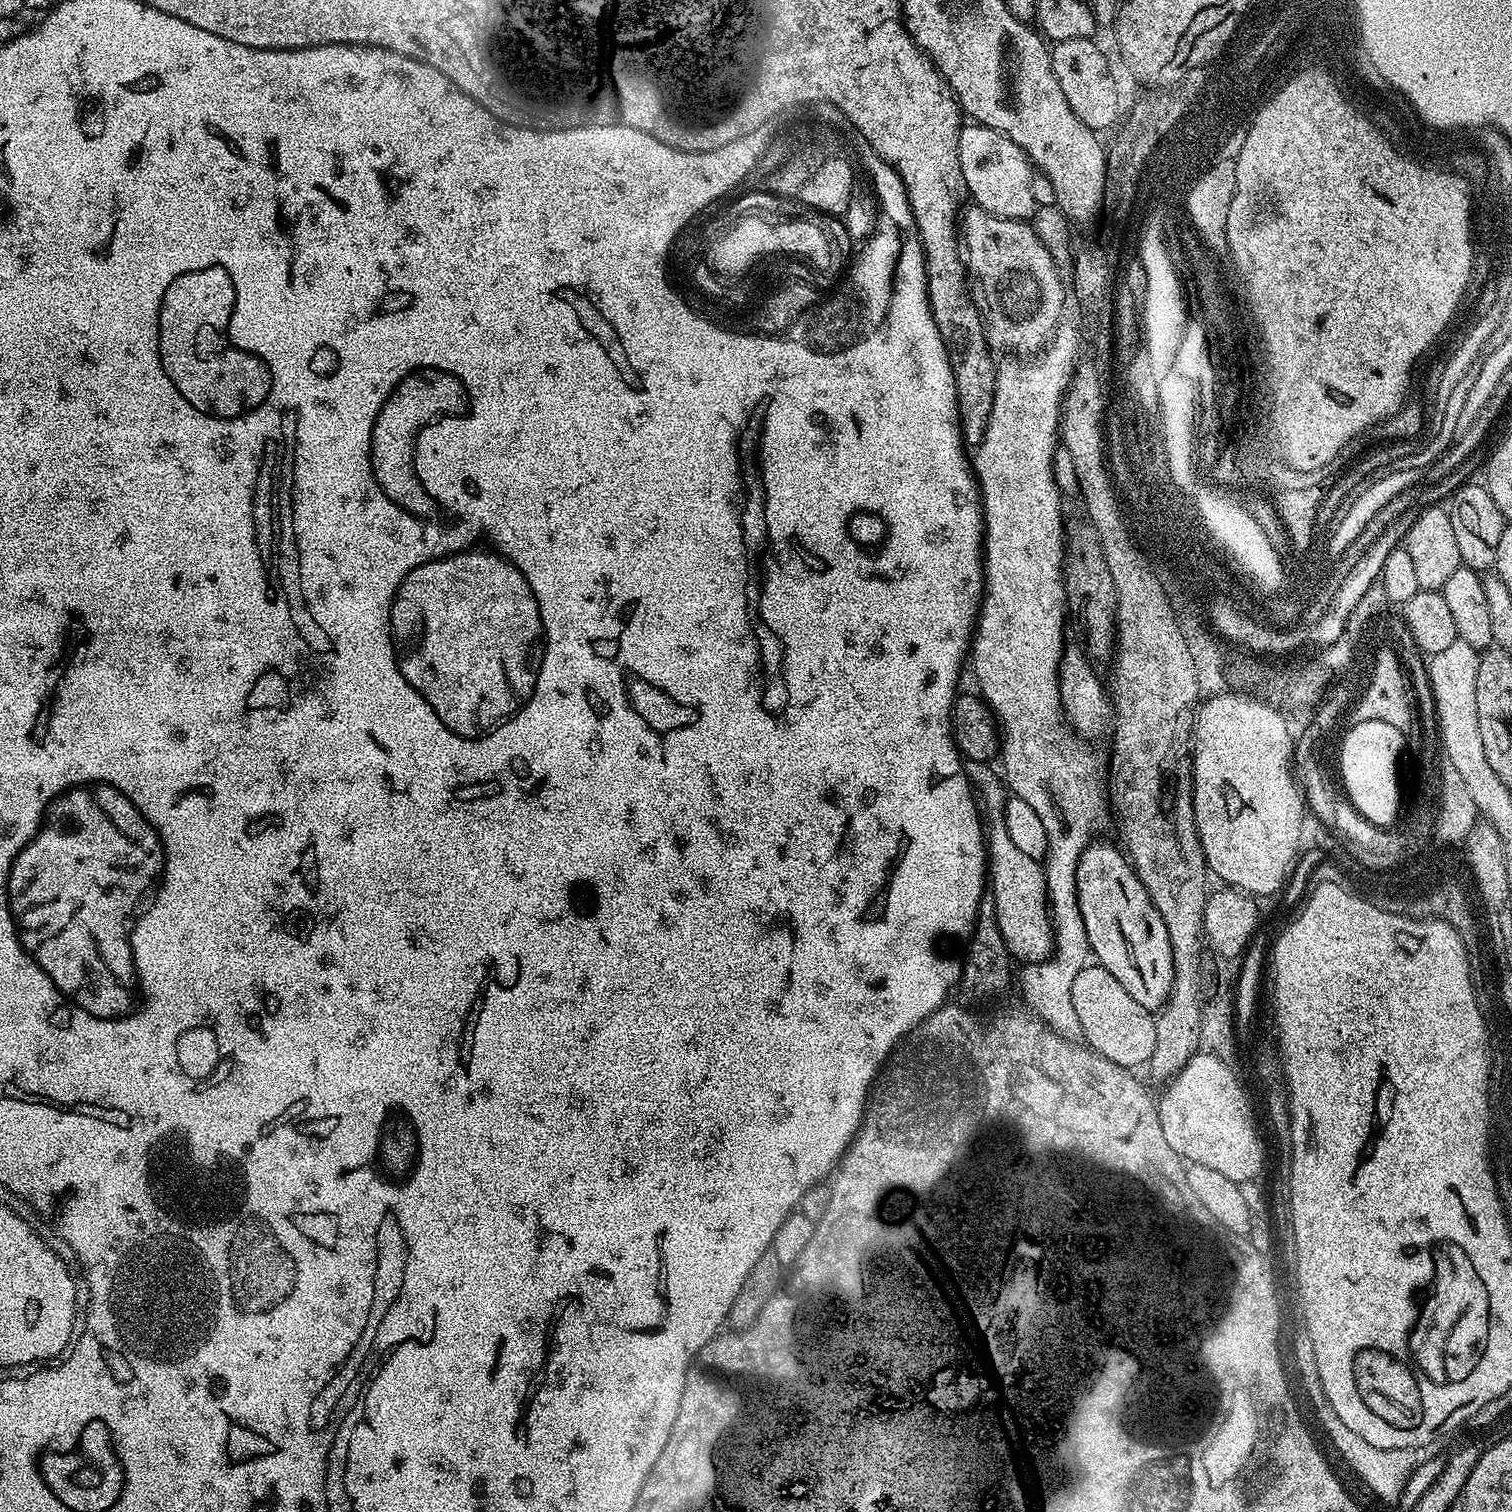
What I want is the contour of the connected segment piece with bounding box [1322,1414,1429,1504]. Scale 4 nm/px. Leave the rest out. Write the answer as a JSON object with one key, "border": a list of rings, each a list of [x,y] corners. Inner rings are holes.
{"border":[[[1331,1414],[1325,1415],[1322,1422],[1328,1431],[1328,1440],[1336,1447],[1336,1452],[1356,1471],[1356,1476],[1384,1504],[1396,1504],[1408,1488],[1408,1479],[1428,1460],[1427,1447],[1422,1448],[1379,1448],[1366,1442],[1354,1430]]]}

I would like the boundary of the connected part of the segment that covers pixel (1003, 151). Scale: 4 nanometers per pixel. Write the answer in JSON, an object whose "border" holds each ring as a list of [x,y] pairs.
{"border":[[[975,122],[963,125],[958,140],[958,158],[965,189],[977,207],[1004,219],[1033,217],[1037,209],[1032,198],[1034,170],[1028,156],[1008,135]]]}

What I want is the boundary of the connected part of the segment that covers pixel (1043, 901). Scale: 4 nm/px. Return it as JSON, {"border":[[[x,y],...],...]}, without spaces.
{"border":[[[969,760],[965,761],[965,772],[973,787],[978,788],[978,792],[984,809],[986,826],[986,847],[989,854],[990,869],[990,894],[995,902],[996,921],[999,930],[1002,931],[1003,941],[1006,942],[1009,955],[1023,964],[1039,963],[1049,959],[1054,948],[1054,930],[1049,910],[1047,884],[1043,865],[1025,853],[1010,839],[1010,832],[1006,830],[1005,806],[1008,804],[1009,791],[1003,777],[992,768],[989,761]]]}

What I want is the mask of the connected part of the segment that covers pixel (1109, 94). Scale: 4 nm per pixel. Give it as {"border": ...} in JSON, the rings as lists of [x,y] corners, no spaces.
{"border":[[[1093,39],[1057,41],[1050,50],[1051,68],[1079,120],[1090,126],[1092,131],[1102,132],[1102,129],[1110,127],[1113,123],[1114,126],[1119,119],[1118,88],[1107,58],[1100,54],[1095,44]]]}

